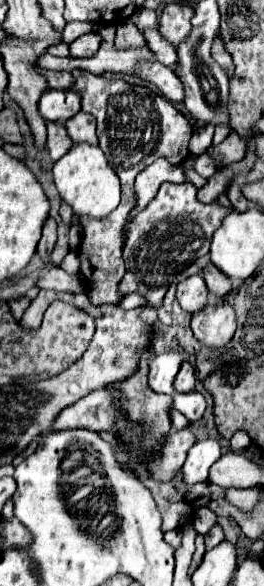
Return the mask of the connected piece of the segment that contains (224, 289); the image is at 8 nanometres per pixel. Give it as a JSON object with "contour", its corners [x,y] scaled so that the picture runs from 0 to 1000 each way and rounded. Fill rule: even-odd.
{"contour":[[[792,445],[784,456],[769,459],[769,476],[777,476],[792,497],[799,497],[814,507],[837,507],[837,510],[860,507],[860,503],[890,493],[890,483],[883,483],[860,469],[845,469],[799,445]]]}

